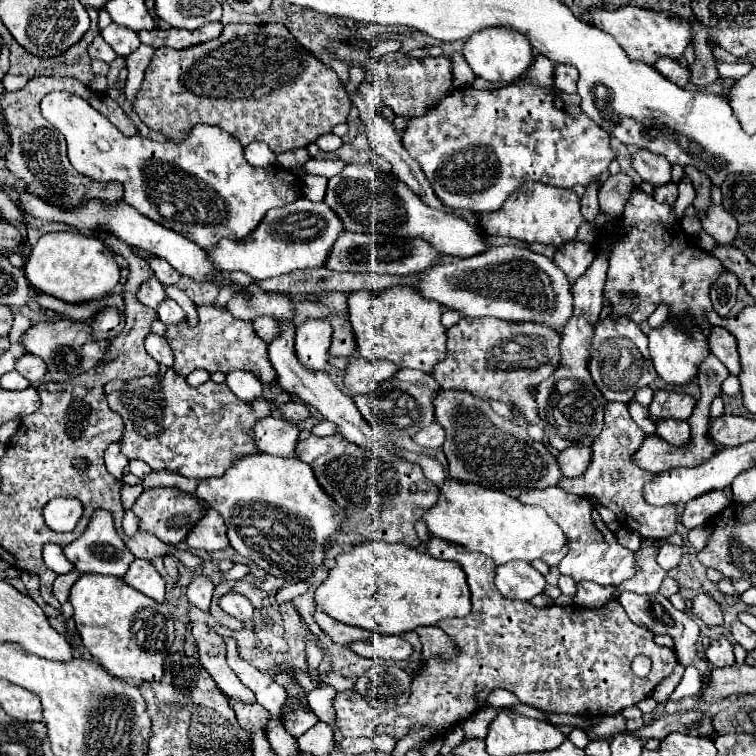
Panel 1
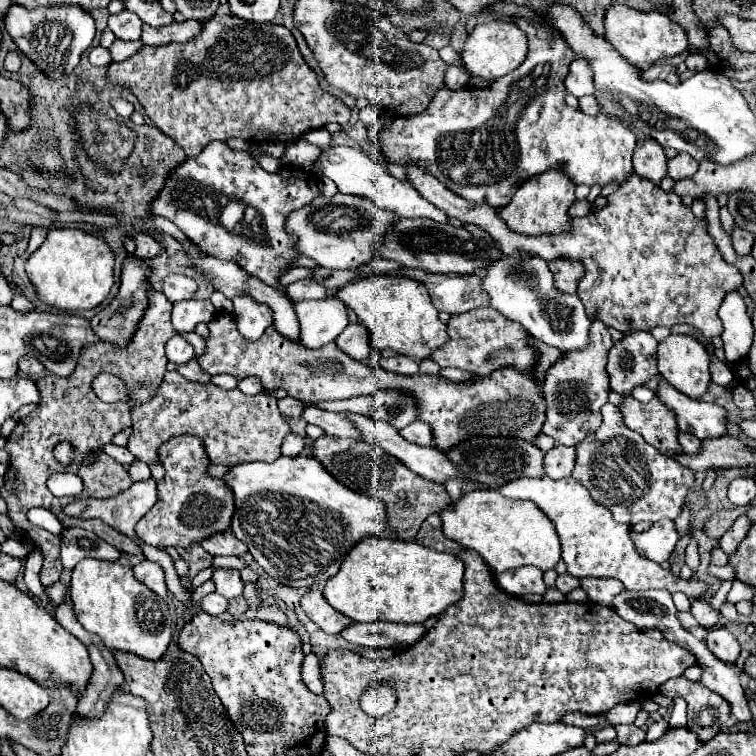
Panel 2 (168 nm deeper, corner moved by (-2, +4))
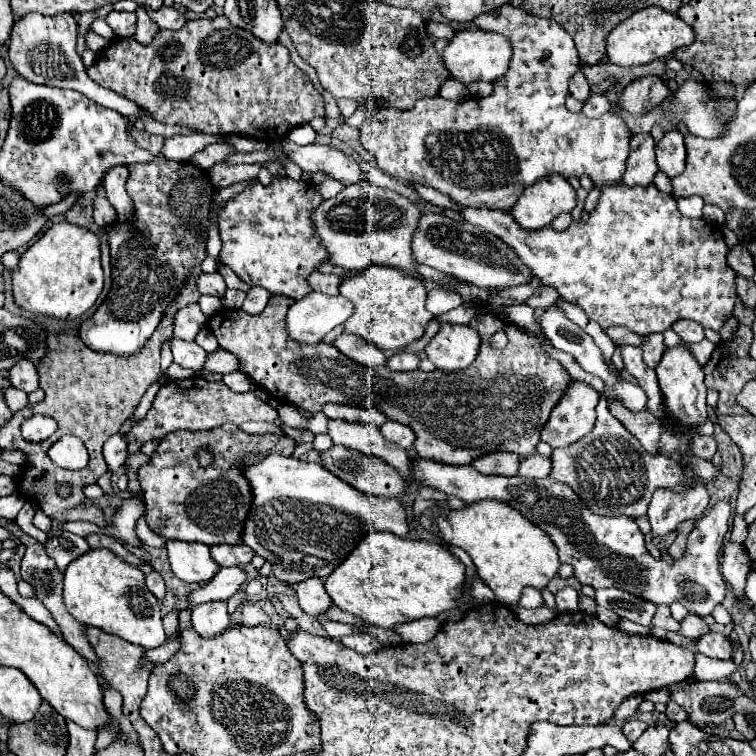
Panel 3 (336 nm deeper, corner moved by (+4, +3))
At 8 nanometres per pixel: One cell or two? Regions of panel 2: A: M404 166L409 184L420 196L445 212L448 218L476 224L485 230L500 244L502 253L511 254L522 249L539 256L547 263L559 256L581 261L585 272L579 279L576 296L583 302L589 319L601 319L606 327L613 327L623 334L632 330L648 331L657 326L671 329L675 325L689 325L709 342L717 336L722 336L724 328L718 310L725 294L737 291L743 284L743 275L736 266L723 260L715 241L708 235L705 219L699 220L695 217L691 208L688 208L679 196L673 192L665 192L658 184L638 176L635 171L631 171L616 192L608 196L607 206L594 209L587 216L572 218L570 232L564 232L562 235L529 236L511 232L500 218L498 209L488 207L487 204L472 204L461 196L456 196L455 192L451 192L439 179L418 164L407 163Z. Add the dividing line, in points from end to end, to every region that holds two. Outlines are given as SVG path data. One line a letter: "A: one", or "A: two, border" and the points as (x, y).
A: one

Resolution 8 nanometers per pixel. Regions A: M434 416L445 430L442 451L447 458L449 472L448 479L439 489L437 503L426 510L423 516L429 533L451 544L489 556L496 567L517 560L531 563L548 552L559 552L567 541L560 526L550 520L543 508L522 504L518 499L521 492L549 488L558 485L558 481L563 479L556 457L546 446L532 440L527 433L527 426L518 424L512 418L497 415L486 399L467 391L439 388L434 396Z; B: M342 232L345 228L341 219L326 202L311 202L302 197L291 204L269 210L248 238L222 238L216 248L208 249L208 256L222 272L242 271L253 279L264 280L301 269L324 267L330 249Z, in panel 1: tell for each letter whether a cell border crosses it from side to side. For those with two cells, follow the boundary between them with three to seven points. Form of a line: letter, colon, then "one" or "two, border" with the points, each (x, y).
A: two, border (448, 477), (450, 476), (459, 481), (477, 483), (503, 491), (517, 498)
B: one

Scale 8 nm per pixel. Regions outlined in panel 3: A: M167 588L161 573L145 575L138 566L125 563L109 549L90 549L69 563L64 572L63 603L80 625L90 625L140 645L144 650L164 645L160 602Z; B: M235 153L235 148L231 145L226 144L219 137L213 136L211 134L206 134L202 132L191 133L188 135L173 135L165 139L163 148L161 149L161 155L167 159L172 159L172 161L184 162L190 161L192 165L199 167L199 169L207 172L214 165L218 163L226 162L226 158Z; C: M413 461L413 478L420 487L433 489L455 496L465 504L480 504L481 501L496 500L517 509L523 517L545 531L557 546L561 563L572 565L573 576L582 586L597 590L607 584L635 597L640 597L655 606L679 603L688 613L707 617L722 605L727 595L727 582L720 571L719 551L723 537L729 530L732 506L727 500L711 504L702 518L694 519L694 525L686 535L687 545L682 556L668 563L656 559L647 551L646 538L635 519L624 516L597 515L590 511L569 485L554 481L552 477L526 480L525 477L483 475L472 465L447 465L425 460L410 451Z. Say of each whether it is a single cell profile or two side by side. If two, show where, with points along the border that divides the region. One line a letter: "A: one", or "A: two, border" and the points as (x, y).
A: two, border (146, 575), (144, 583), (159, 602)
B: two, border (220, 140), (205, 145), (190, 160)
C: one

